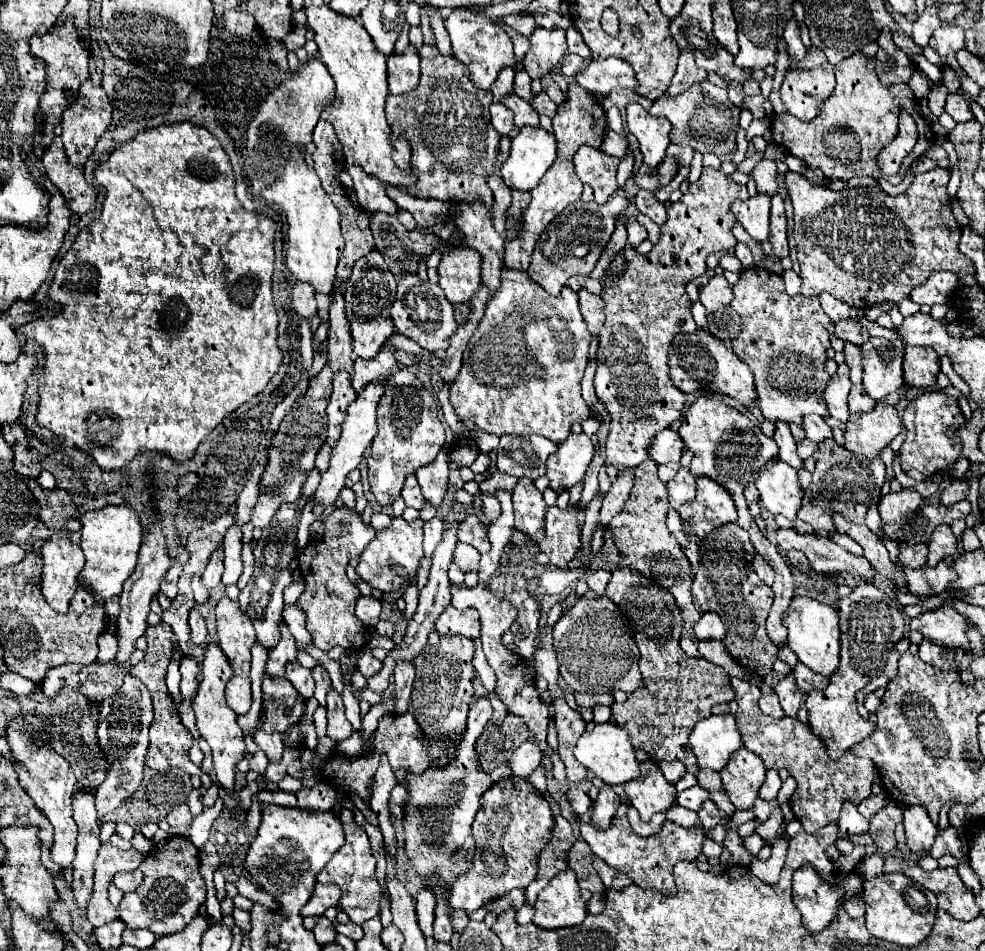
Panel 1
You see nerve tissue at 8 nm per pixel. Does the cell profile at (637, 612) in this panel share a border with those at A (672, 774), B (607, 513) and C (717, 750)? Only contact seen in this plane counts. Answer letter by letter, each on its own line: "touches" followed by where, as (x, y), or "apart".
A: touches (674, 760)
B: apart
C: touches (689, 740)

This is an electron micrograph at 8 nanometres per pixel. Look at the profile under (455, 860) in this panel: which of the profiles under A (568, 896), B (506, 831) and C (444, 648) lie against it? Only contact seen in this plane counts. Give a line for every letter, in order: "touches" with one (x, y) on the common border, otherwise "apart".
A: apart
B: touches (473, 839)
C: touches (465, 724)

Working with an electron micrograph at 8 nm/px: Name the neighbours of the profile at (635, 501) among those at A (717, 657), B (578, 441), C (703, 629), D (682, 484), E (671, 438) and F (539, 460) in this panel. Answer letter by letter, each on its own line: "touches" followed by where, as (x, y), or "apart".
A: touches (698, 649)
B: apart
C: touches (693, 628)
D: touches (666, 495)
E: touches (653, 460)
F: apart

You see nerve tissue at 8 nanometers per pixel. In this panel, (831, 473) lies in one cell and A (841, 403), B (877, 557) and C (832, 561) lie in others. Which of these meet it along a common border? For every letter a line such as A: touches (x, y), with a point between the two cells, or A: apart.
A: apart
B: touches (844, 516)
C: touches (820, 535)

